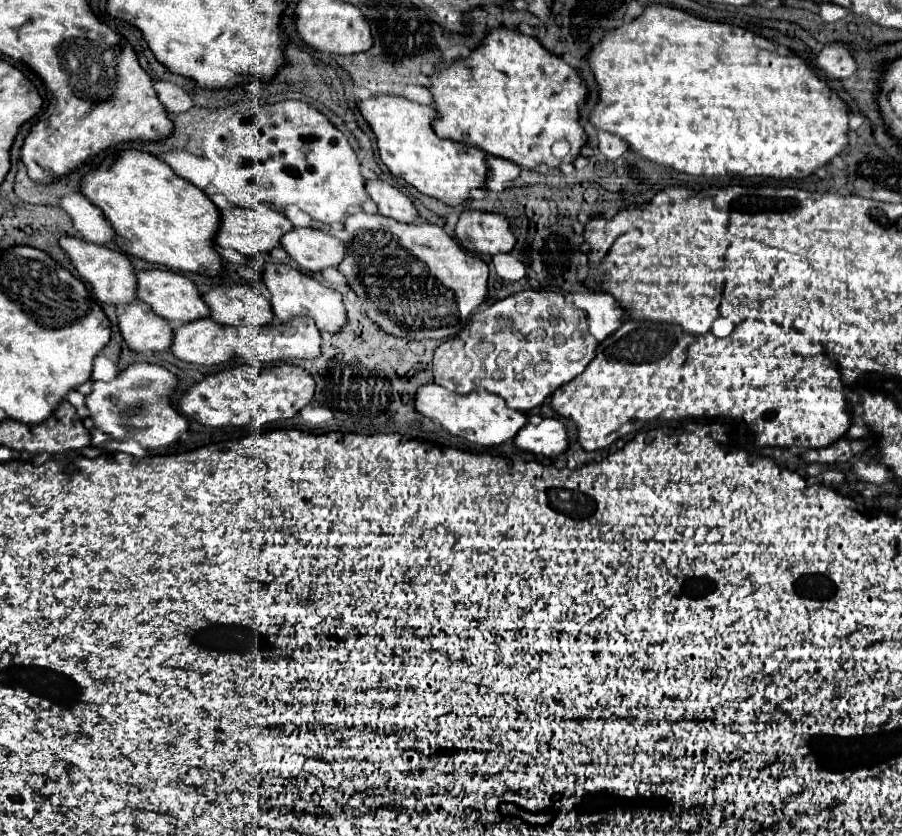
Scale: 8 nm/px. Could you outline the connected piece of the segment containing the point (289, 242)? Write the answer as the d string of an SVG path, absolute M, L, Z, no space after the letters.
M296 228L282 240L284 250L308 272L318 274L326 268L338 268L346 256L346 246L338 238L316 230Z

